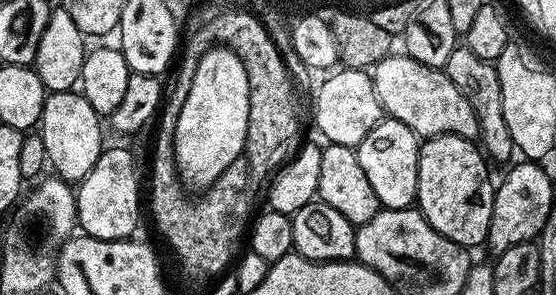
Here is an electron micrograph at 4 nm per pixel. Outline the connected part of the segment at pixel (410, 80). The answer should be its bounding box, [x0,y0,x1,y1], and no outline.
[371,54,479,140]

